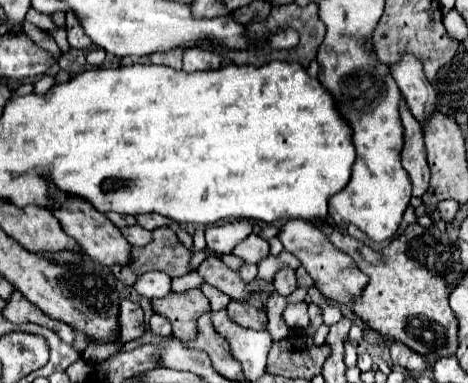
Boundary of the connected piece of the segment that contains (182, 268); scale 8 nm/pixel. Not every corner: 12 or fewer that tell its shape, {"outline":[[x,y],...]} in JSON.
{"outline":[[170,228],[154,230],[154,242],[132,250],[130,266],[114,276],[132,286],[148,270],[170,278],[192,270],[192,252]]}

